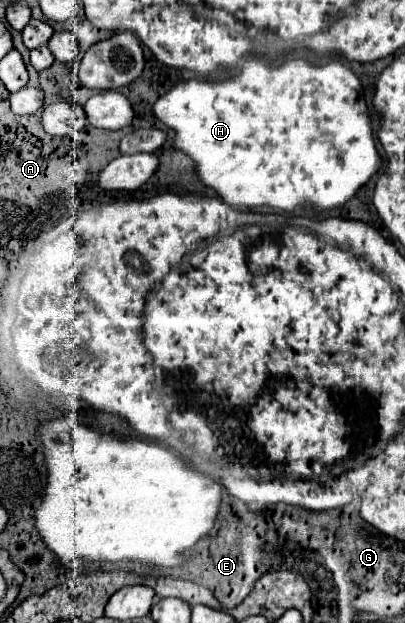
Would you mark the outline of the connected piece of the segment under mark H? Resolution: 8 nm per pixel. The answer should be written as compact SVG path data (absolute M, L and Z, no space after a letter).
M249 60L243 66L241 74L235 74L235 76L231 76L227 80L217 80L217 82L187 80L187 82L175 84L167 94L163 94L155 102L153 112L163 124L167 124L169 128L173 128L177 132L173 144L195 160L199 180L205 186L213 188L229 206L233 206L233 208L249 208L249 210L261 208L261 206L271 206L277 212L295 212L295 210L317 212L317 210L331 210L335 206L345 204L379 170L381 158L379 158L377 148L375 148L371 122L369 122L369 110L365 106L365 100L361 98L361 90L363 90L361 88L361 80L349 68L345 68L339 60L331 60L325 66L313 66L313 64L305 62L305 60L287 60L281 66L267 66L261 60Z

